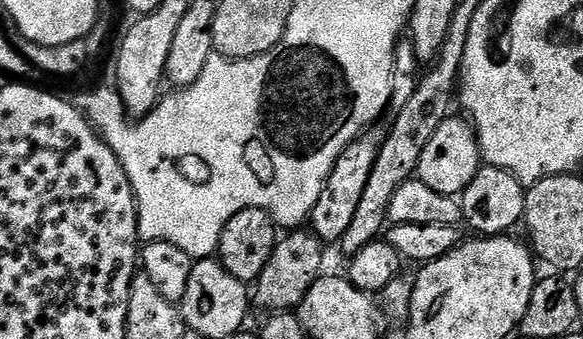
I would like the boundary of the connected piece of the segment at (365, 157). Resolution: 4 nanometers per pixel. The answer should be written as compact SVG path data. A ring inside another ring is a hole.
M374 131L363 132L361 137L357 137L354 142L344 150L340 155L340 159L336 161L328 179L326 180L326 189L320 195L320 199L316 203L316 207L310 212L308 225L313 233L323 242L334 243L341 242L342 236L348 231L348 226L352 223L352 218L356 216L356 207L360 204L360 195L364 195L364 187L368 187L368 175L372 175L372 167L376 167L376 159L378 152L382 146L383 134L370 133Z

